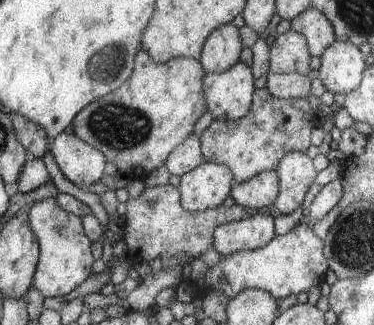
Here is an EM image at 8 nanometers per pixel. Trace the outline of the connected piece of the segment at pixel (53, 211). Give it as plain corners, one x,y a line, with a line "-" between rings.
53,198
29,205
25,213
29,216
30,227
34,231
41,251
34,278
34,289
37,289
43,298
63,298
91,275
91,263
93,263
91,241
87,239
81,227
81,218
61,209

